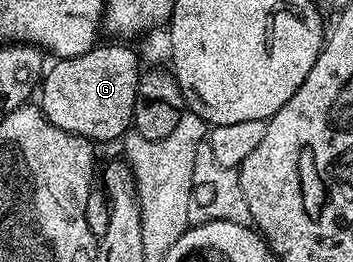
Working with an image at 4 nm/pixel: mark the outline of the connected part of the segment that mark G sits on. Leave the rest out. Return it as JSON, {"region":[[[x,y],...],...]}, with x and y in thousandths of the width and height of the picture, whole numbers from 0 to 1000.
{"region":[[[278,172],[263,191],[235,202],[224,218],[161,225],[125,275],[110,321],[110,405],[133,462],[167,492],[204,515],[232,515],[238,531],[297,546],[306,531],[340,534],[368,496],[377,466],[377,420],[388,382],[388,321],[399,313],[402,260],[388,260],[394,210],[365,179],[295,179]]]}

